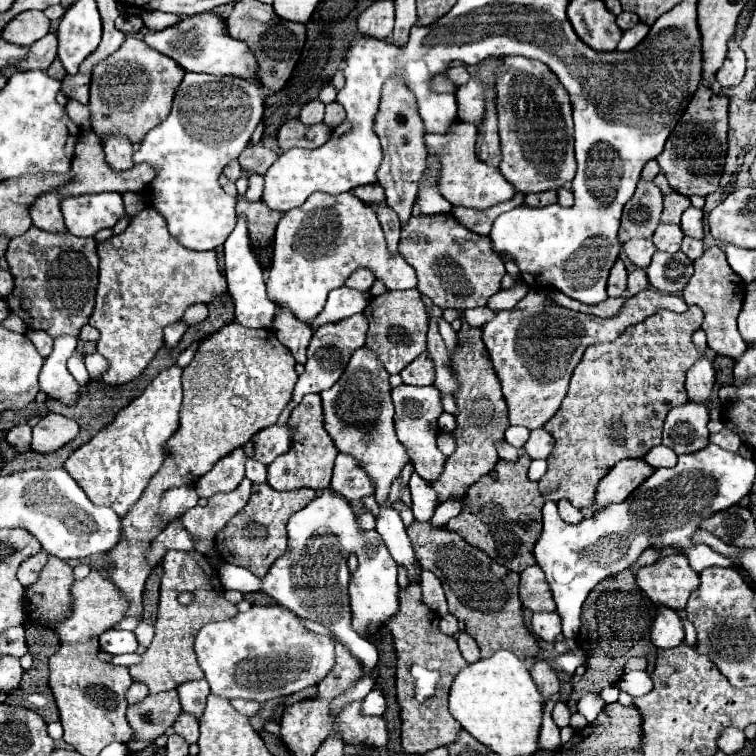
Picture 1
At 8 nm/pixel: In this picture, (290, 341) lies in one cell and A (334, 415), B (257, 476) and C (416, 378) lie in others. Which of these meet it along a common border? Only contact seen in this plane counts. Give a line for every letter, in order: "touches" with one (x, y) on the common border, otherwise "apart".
A: apart
B: apart
C: apart

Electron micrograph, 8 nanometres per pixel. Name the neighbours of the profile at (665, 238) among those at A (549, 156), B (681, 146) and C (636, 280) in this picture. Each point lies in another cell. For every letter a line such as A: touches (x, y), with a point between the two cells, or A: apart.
A: apart
B: apart
C: apart

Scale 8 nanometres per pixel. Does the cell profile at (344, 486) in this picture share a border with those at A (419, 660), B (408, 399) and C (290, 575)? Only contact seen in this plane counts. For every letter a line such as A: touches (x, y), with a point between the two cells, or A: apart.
A: apart
B: apart
C: touches (341, 494)

